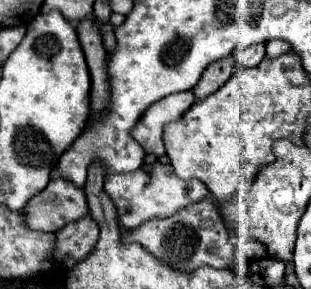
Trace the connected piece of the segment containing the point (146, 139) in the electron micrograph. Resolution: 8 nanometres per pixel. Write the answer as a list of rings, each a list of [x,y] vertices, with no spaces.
[[[180,92],[174,96],[166,96],[164,100],[152,104],[146,112],[144,118],[138,120],[136,128],[132,130],[132,136],[138,140],[138,144],[156,156],[164,154],[164,140],[162,140],[162,130],[166,124],[176,122],[190,106],[194,104],[194,94]]]

